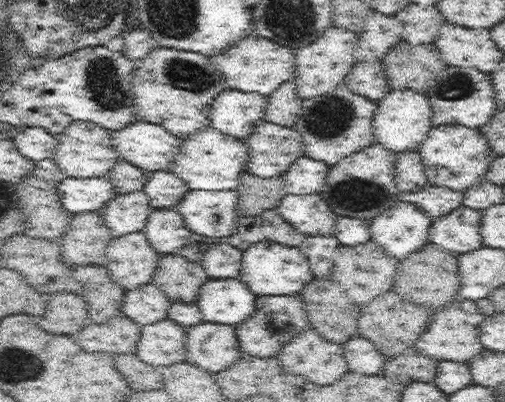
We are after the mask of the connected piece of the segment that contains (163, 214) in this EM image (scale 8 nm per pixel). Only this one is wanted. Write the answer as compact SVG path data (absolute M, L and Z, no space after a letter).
M176 208L153 210L144 232L161 256L179 254L194 234Z

